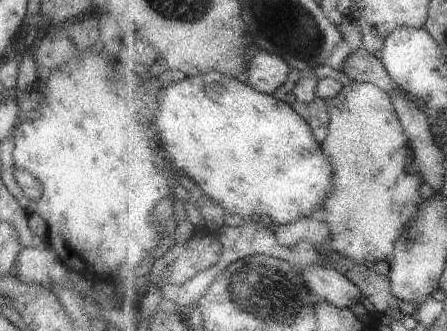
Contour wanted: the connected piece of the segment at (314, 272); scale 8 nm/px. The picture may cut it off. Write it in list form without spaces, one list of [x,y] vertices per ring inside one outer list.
[[[308,266],[302,269],[306,286],[316,292],[319,298],[338,307],[350,308],[357,304],[369,307],[368,298],[360,288],[343,272],[324,266]]]

